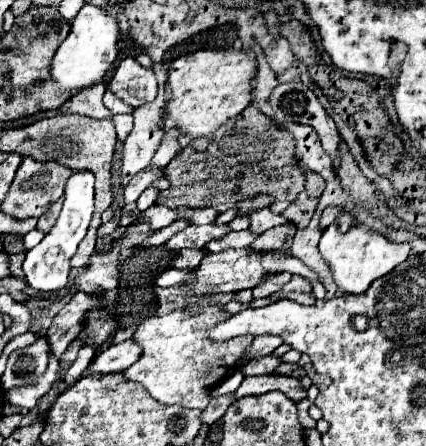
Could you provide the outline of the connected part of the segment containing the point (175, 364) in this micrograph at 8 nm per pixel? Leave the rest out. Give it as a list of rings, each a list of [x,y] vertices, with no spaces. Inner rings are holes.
[[[211,300],[201,302],[197,312],[185,308],[159,318],[145,318],[133,336],[143,348],[143,356],[123,372],[125,378],[143,384],[151,392],[151,396],[163,404],[205,410],[211,400],[211,390],[219,386],[225,378],[229,378],[233,372],[237,372],[243,352],[251,346],[255,338],[239,336],[227,342],[211,340],[207,330],[219,324],[221,320],[229,320],[229,316],[231,314],[225,312],[225,304]]]

